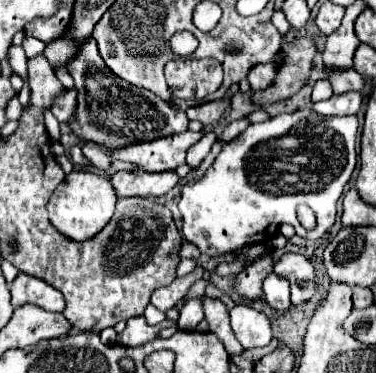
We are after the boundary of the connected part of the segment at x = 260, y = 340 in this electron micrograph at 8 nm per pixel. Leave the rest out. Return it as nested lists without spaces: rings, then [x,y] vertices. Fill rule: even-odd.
[[[236,305],[230,309],[232,329],[238,333],[238,341],[244,349],[250,347],[266,347],[272,339],[272,329],[268,319],[246,305]]]

